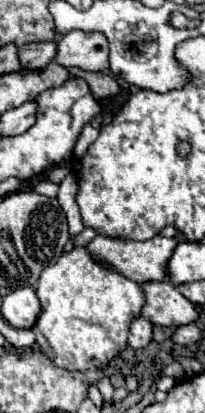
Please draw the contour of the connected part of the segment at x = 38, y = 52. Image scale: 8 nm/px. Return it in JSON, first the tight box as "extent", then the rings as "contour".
{"extent":[19,42,57,68],"contour":[[[57,42],[47,44],[27,44],[19,48],[19,60],[23,68],[45,68],[57,54]]]}

